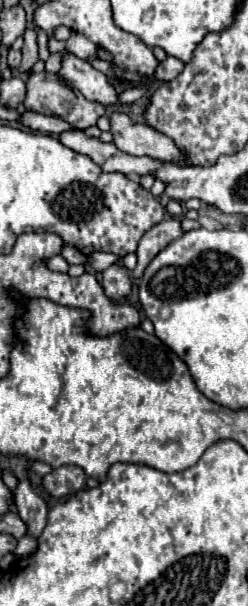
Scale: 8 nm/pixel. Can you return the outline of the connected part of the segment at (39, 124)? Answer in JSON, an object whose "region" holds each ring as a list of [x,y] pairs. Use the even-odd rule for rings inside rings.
{"region":[[[24,112],[18,122],[30,130],[36,132],[44,132],[44,134],[60,134],[64,130],[70,130],[72,126],[56,116],[46,116],[46,114],[38,114],[38,112]]]}

